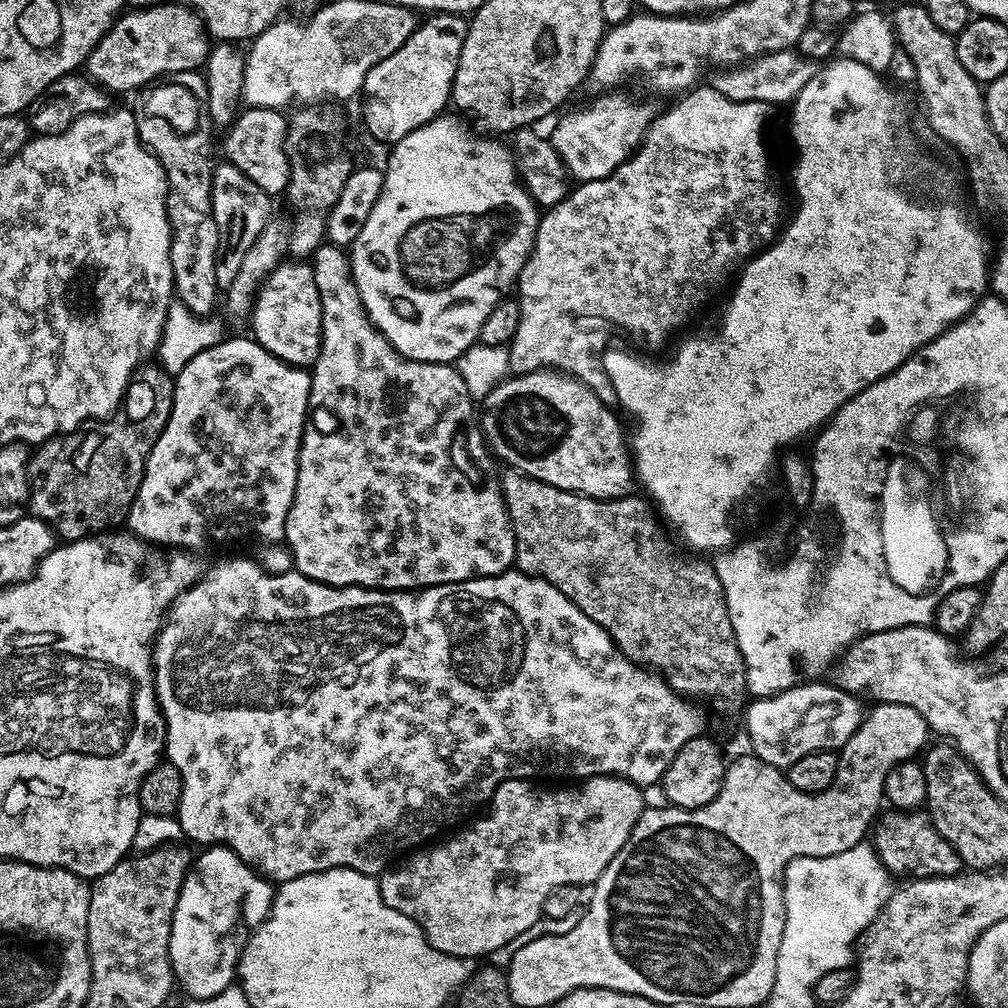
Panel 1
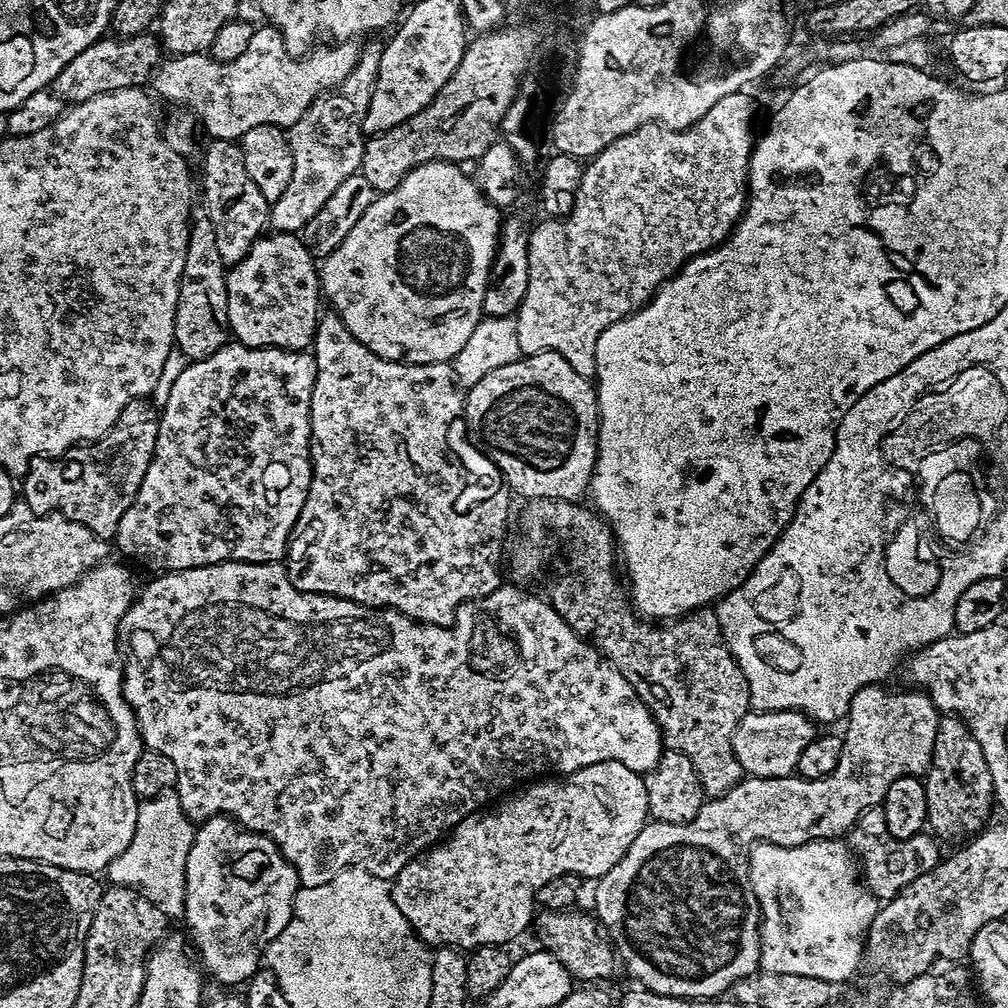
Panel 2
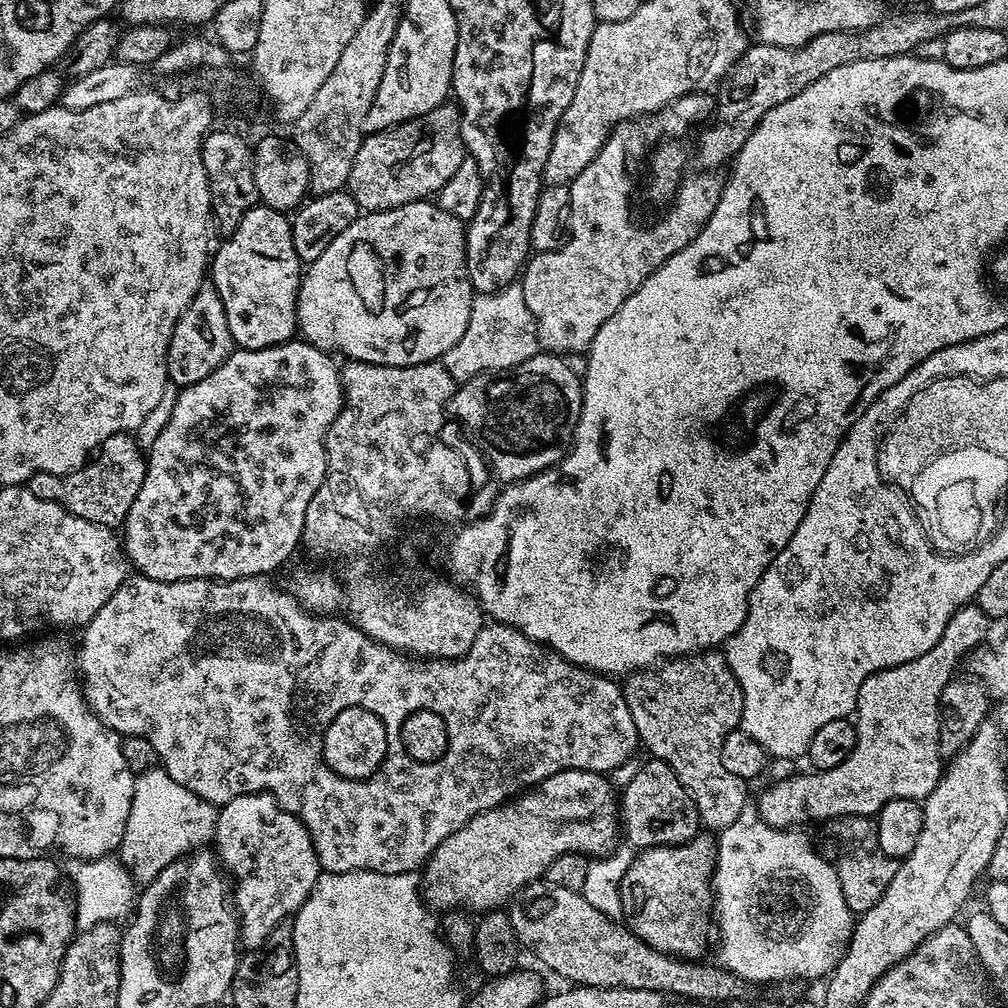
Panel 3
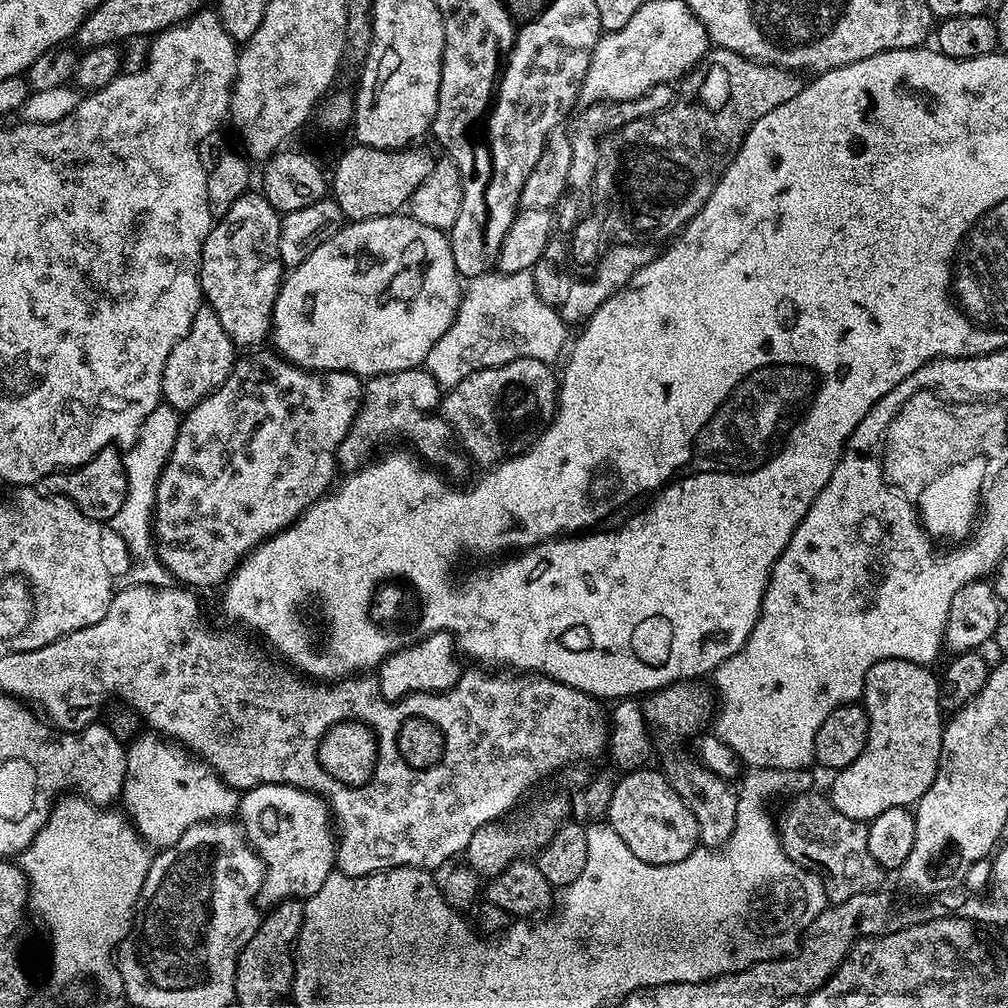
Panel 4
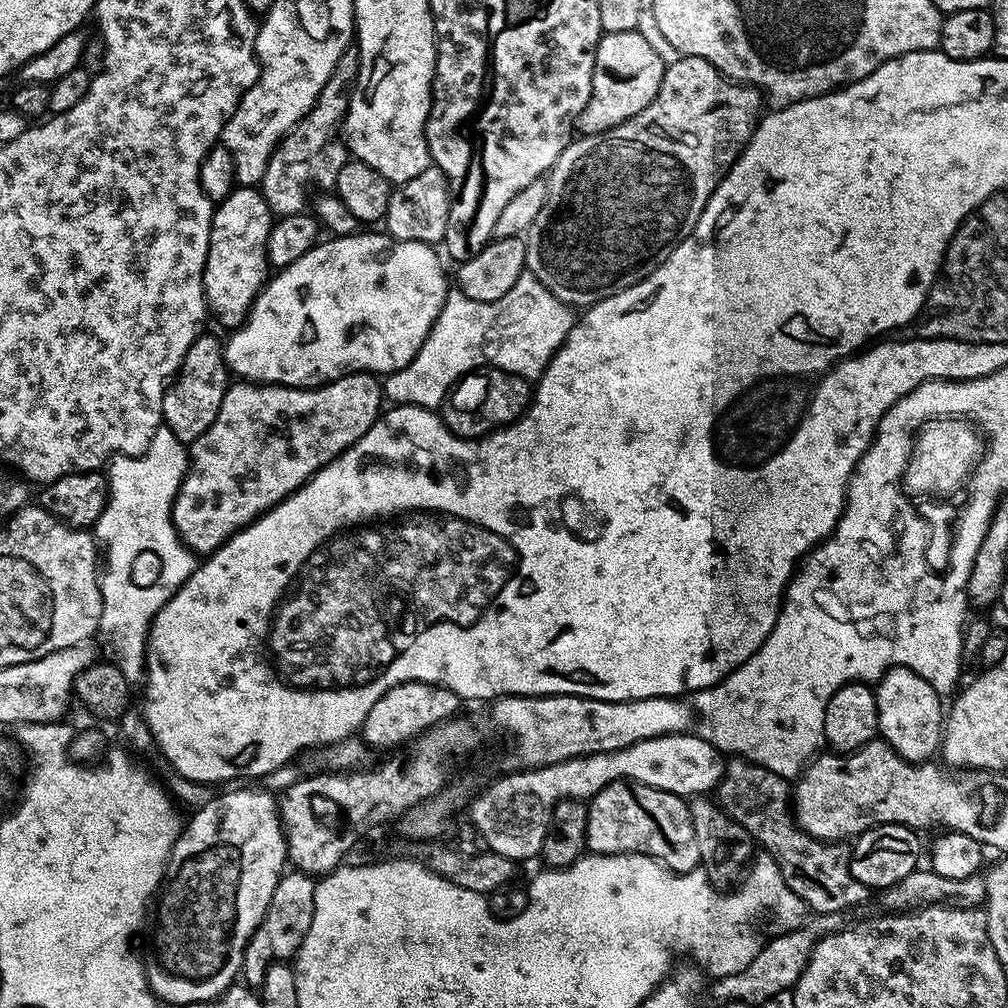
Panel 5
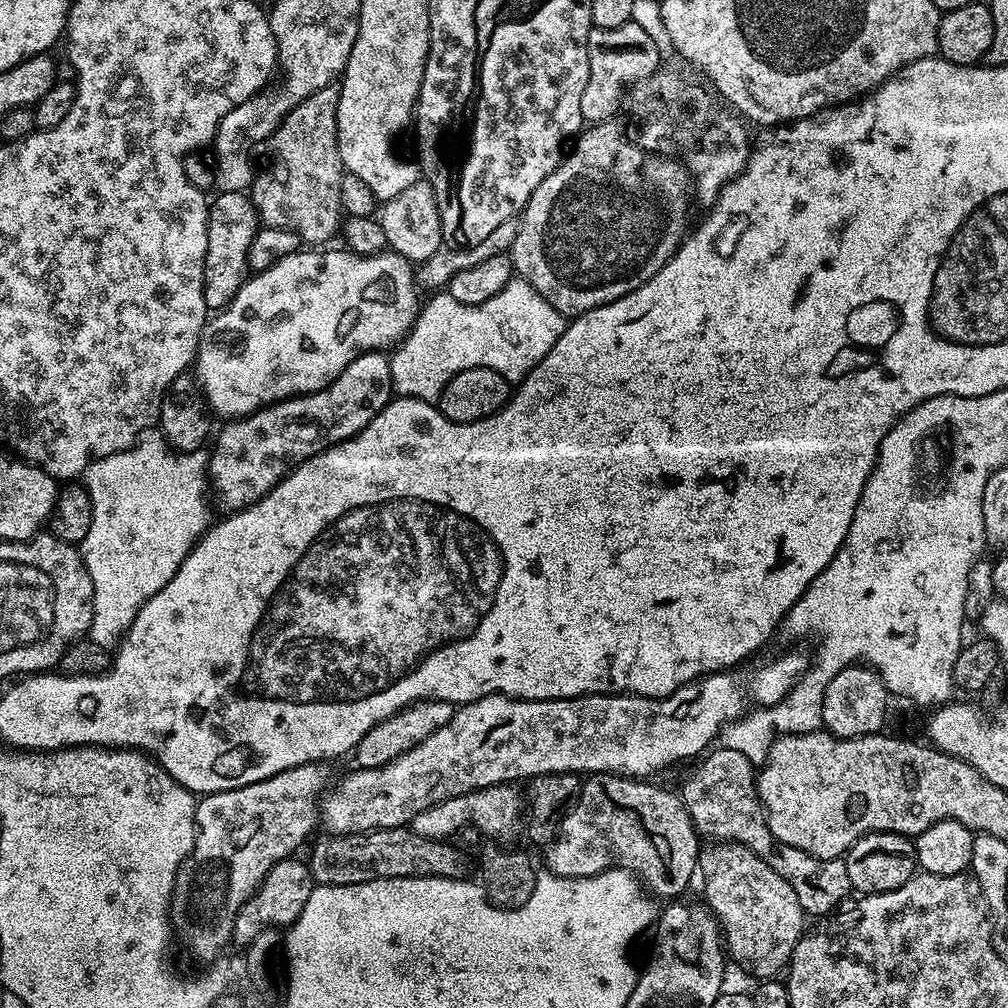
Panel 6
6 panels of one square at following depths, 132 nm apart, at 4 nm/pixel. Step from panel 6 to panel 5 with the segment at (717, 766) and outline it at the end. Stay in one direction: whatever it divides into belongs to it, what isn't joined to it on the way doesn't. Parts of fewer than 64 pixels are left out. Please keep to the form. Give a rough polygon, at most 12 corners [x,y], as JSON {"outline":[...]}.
{"outline":[[729,759],[718,803],[813,913],[870,896],[843,843],[800,829],[785,777]]}

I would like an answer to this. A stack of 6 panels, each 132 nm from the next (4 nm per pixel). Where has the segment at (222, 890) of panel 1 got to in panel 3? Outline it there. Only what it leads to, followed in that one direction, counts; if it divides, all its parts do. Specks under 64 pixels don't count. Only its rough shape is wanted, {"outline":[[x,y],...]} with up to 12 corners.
{"outline":[[268,792],[216,813],[240,944],[261,948],[322,874]]}

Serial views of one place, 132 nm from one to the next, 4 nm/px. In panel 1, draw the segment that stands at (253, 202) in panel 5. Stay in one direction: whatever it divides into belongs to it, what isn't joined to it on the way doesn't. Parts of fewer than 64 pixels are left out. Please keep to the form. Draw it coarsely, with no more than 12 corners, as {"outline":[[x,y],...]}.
{"outline":[[311,263],[260,285],[251,335],[272,356],[315,364],[322,302]]}

